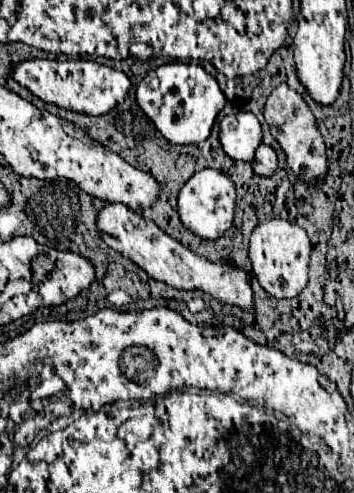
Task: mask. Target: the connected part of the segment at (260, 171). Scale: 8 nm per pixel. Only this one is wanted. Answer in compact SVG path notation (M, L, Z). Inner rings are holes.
M260 145L256 151L256 157L252 161L252 169L256 175L270 177L276 171L276 151L270 145Z

